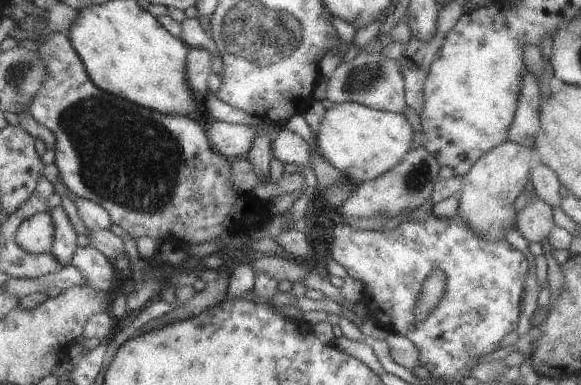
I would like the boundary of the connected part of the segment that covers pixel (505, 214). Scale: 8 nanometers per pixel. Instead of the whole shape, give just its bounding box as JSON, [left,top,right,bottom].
[457,141,535,238]

